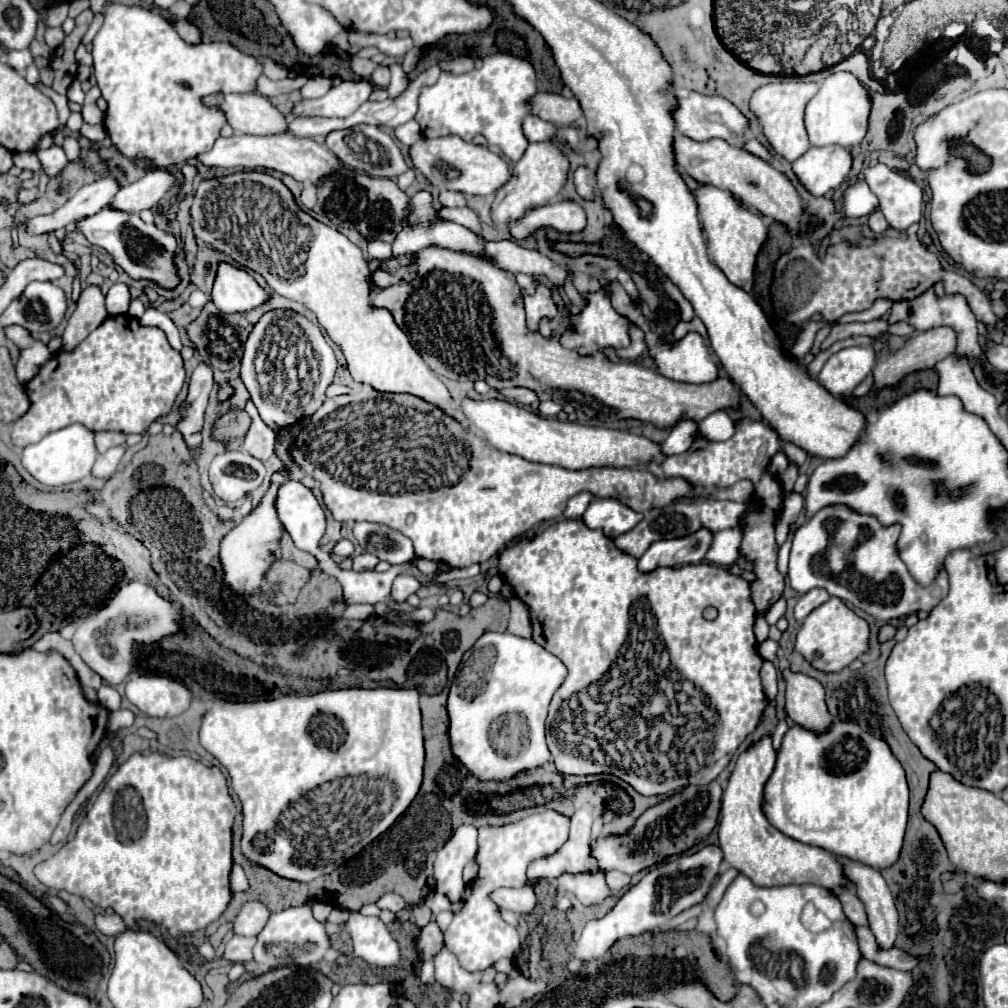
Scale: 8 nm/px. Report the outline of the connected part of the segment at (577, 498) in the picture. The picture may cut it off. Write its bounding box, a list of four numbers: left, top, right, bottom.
[565,492,595,518]

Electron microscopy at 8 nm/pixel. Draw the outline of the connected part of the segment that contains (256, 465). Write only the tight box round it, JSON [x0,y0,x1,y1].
[209,452,265,502]

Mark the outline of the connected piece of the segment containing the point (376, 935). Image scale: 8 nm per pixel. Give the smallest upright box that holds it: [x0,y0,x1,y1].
[347,912,399,968]

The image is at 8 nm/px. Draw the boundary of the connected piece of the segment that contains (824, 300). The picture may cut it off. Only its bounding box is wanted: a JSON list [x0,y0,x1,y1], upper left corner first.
[771,224,997,326]

